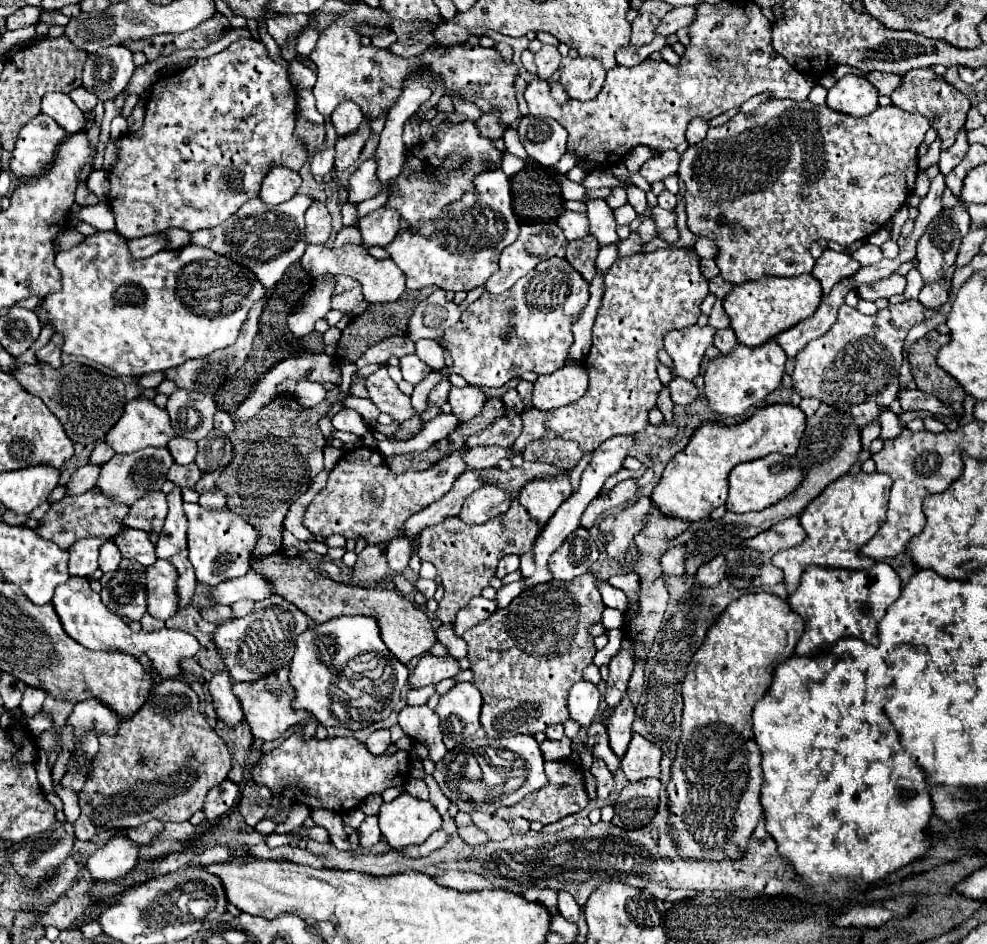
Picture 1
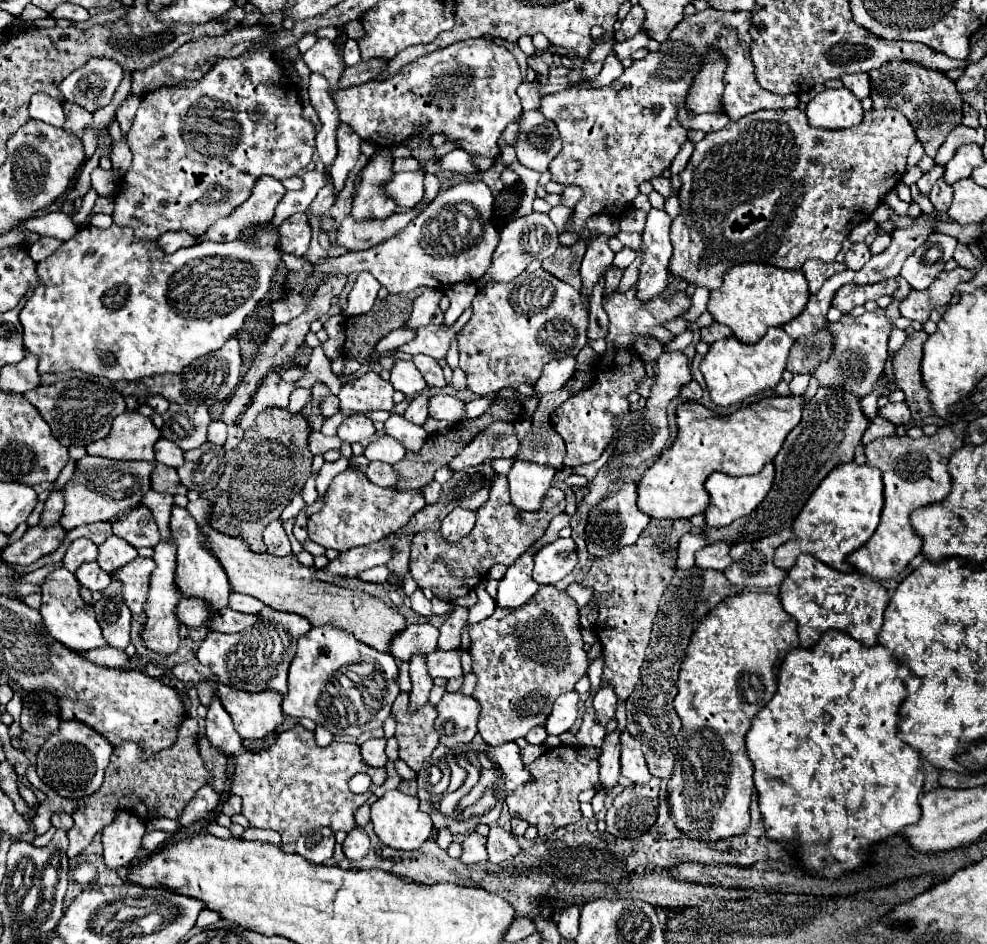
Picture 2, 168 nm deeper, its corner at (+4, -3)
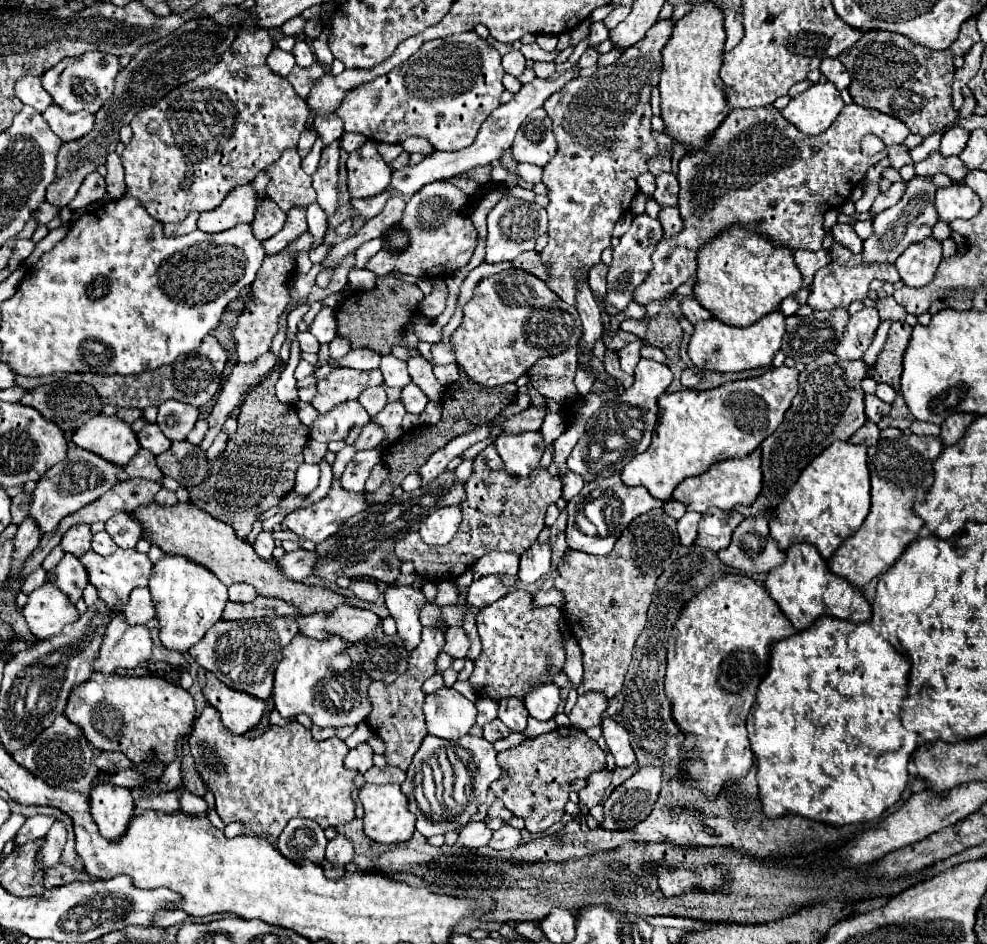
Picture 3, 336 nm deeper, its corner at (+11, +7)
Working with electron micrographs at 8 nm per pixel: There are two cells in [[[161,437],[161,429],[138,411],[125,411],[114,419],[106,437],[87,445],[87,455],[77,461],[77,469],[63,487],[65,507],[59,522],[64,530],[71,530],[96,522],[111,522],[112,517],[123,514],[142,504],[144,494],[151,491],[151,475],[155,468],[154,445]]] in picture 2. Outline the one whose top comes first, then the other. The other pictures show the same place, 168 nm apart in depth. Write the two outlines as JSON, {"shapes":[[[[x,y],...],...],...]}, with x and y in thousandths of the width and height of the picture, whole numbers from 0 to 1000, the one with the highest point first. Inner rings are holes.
{"shapes":[[[[127,435],[116,444],[107,463],[88,471],[88,482],[135,488],[157,487],[156,471],[163,454],[140,435]]],[[[86,482],[78,488],[76,501],[64,516],[66,537],[60,551],[62,558],[72,561],[97,553],[112,553],[113,548],[140,537],[146,523],[153,520],[155,496],[157,488],[126,488]]]]}

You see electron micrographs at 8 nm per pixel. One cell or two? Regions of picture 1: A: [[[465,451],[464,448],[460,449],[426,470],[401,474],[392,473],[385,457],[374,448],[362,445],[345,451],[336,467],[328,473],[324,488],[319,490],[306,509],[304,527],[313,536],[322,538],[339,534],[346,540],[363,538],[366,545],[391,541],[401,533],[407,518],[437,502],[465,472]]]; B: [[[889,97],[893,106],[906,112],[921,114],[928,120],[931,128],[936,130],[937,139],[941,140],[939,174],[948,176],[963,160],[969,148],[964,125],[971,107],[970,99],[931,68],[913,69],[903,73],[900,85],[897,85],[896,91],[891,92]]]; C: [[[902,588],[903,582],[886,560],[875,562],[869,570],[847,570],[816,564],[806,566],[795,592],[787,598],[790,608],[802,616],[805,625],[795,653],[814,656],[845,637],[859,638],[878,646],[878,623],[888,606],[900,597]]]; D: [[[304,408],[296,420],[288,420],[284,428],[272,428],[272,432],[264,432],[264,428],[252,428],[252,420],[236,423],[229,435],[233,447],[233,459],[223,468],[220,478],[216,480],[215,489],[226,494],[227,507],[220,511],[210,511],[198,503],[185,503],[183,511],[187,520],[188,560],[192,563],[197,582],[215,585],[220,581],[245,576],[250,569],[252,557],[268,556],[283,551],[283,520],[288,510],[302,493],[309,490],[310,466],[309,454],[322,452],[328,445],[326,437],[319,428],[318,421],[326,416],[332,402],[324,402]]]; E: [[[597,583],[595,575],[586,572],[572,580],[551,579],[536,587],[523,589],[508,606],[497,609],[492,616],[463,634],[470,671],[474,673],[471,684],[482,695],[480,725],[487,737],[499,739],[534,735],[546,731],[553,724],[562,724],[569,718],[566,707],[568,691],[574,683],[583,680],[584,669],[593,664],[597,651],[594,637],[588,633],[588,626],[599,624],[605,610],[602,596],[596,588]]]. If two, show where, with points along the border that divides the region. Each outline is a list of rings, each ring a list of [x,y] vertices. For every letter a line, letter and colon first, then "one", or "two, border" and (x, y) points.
A: one
B: two, border (963, 129), (955, 136), (953, 143), (941, 150)
C: one
D: two, border (227, 506), (256, 531), (256, 541), (252, 548), (253, 556)
E: one

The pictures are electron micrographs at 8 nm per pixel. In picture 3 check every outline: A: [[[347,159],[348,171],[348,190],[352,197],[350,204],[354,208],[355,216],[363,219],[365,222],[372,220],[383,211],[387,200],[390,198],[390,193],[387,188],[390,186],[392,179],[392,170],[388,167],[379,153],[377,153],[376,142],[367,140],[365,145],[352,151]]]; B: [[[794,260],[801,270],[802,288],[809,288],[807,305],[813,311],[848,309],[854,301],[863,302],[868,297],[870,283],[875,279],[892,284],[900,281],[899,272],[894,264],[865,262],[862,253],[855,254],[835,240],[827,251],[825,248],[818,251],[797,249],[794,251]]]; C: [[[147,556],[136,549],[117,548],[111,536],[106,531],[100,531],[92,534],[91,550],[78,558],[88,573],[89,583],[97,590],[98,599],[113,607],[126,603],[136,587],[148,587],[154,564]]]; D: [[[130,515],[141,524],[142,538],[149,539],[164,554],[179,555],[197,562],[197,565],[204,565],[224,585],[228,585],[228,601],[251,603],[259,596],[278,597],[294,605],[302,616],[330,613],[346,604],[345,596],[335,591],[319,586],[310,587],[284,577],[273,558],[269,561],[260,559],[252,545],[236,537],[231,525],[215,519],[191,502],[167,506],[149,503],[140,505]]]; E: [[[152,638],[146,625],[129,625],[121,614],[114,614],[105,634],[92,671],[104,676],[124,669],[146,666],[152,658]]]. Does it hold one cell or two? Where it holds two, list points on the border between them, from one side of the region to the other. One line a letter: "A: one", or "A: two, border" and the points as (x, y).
A: two, border (386, 190), (373, 196), (352, 198)
B: two, border (828, 250), (830, 260), (814, 275), (809, 287)
C: two, border (91, 550), (103, 555), (117, 550)
D: two, border (228, 586), (236, 582), (247, 582), (260, 595)
E: one

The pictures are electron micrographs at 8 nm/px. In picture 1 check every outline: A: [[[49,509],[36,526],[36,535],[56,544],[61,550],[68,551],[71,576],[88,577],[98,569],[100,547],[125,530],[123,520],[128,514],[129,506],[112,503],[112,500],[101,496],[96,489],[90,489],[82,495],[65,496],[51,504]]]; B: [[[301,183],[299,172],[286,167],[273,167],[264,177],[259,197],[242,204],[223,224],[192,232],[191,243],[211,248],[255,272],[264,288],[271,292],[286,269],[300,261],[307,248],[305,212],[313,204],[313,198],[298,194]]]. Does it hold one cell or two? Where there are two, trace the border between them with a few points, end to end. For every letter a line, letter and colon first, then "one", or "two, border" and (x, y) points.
A: two, border (111, 538), (105, 535), (83, 537), (77, 539), (66, 550)
B: two, border (297, 193), (289, 199), (274, 205), (266, 203), (258, 197)

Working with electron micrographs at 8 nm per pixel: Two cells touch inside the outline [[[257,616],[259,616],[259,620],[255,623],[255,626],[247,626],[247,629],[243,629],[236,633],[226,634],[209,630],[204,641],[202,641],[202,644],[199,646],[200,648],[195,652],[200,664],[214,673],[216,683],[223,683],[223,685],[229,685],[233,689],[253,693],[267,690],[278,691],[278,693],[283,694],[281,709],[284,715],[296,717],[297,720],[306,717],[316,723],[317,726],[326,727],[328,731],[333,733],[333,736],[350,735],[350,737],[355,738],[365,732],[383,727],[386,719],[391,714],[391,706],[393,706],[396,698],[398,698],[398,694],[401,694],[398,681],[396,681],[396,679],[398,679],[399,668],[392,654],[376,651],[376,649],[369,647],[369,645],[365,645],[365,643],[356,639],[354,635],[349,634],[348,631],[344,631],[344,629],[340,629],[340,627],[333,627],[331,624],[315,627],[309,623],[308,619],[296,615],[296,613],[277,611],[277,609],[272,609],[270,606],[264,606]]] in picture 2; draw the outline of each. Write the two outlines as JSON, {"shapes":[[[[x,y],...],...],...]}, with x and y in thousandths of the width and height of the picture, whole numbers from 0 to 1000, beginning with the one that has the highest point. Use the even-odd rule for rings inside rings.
{"shapes":[[[[267,642],[260,653],[262,657],[258,663],[250,663],[250,666],[239,671],[229,672],[212,667],[198,691],[199,696],[205,706],[217,713],[219,724],[256,734],[278,731],[289,735],[302,676],[311,672],[317,662],[300,649],[281,647],[274,642]]],[[[335,661],[315,664],[302,676],[301,690],[294,703],[291,733],[285,751],[294,760],[312,761],[339,779],[363,781],[387,771],[396,756],[403,735],[403,704],[400,696],[370,683],[353,668]]]]}

